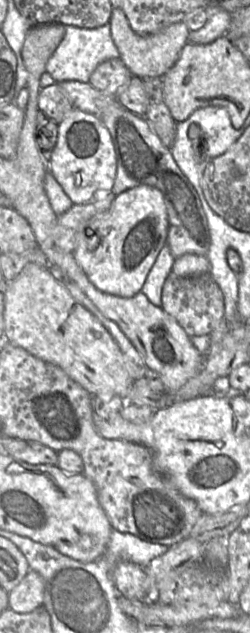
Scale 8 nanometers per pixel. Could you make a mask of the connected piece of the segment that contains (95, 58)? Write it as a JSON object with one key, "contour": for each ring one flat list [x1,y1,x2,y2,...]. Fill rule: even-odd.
{"contour":[[109,23,97,28,65,26,65,35,46,64,46,71,56,83,78,81,88,83,91,74,104,61,119,58,119,52,111,37]]}

